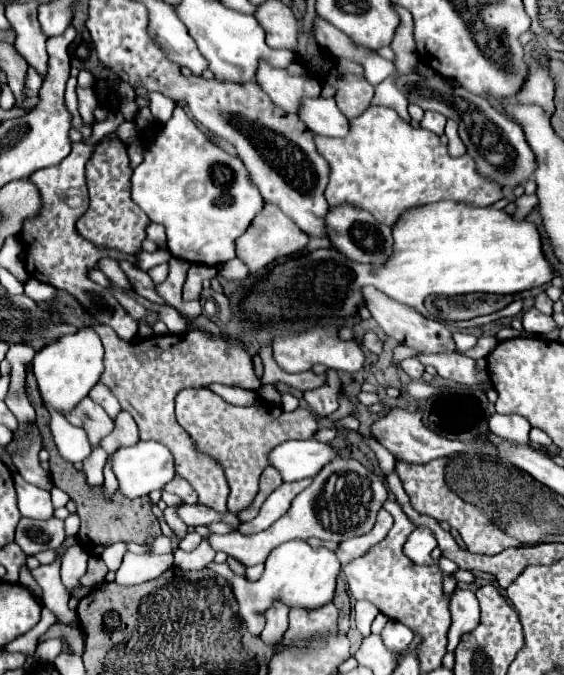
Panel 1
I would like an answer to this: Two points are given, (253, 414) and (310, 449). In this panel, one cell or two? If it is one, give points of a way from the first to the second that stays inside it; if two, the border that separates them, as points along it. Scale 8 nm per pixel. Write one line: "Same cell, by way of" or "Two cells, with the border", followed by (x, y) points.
Two cells, with the border (271, 466), (269, 456), (270, 453), (278, 445), (281, 445), (282, 443), (285, 443), (289, 440), (306, 440), (315, 438)

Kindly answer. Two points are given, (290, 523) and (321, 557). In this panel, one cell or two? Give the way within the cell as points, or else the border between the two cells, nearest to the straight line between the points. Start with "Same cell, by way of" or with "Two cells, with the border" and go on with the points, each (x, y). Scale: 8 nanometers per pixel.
Two cells, with the border (265, 564), (266, 559), (276, 547), (294, 539), (308, 540)

